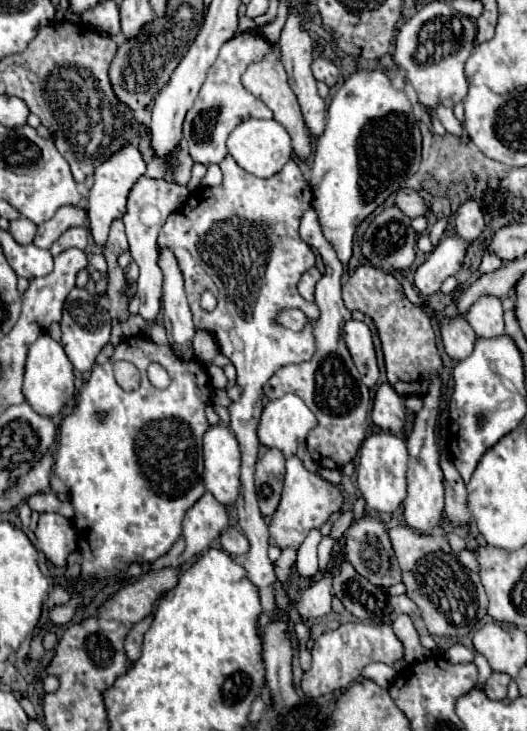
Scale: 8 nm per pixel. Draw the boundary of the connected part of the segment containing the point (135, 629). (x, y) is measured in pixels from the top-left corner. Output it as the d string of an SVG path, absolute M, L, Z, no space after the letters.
M147 615L145 619L141 619L139 623L135 623L135 625L129 629L127 639L125 639L125 651L127 651L127 659L129 659L129 661L137 661L137 659L139 659L143 635L145 635L145 631L149 629L151 621L153 621L153 615Z

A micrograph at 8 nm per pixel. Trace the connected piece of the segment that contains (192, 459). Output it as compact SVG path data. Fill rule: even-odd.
M135 335L131 339L125 339L121 341L119 345L115 345L115 351L113 351L113 357L111 357L111 363L105 363L105 365L95 365L93 371L91 371L91 377L89 381L83 385L83 389L79 391L77 395L77 407L75 407L75 413L73 415L67 415L59 427L59 451L55 455L55 475L69 487L69 493L71 493L71 503L75 507L75 529L79 533L79 551L83 553L83 569L81 569L81 575L91 579L91 577L97 577L97 579L105 579L105 577L113 577L117 575L121 569L125 569L129 563L153 563L157 557L165 555L171 545L179 539L181 535L181 523L183 523L183 517L185 513L197 503L197 499L205 493L205 485L203 485L203 479L201 479L201 473L203 473L203 435L205 431L209 429L209 423L207 423L207 417L205 417L205 407L211 403L211 397L213 397L213 385L211 385L211 379L209 379L209 373L205 369L203 363L199 363L197 359L181 359L175 355L175 351L169 347L169 345L157 345L153 343L147 335ZM113 361L131 361L139 371L141 371L141 387L137 391L123 391L115 377L113 377ZM149 363L161 363L169 377L171 377L171 385L169 389L157 389L149 383L147 379L147 365Z

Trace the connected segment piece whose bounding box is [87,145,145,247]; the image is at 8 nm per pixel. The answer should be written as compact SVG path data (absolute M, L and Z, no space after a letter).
M131 145L123 147L119 153L115 153L111 159L107 159L105 163L101 163L95 169L95 183L87 197L87 215L89 215L89 229L91 229L91 235L93 235L93 241L97 247L103 247L107 243L109 225L115 219L121 219L125 215L127 195L141 175L145 175L145 161L143 161L139 149L135 149Z

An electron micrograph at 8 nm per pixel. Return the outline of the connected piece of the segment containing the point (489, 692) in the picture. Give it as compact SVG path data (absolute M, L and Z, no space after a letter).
M493 673L485 683L485 695L493 701L501 701L507 697L507 685L511 677L505 673Z

